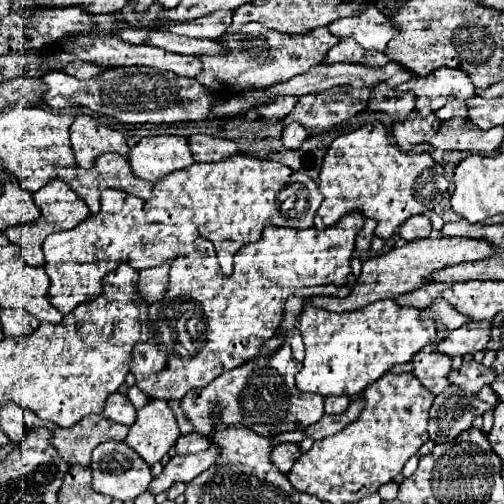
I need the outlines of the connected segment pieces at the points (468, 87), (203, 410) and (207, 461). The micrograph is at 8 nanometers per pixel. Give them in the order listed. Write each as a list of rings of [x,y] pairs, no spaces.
[[[435,69],[435,73],[429,73],[427,77],[413,77],[411,81],[401,83],[397,89],[411,89],[415,93],[415,109],[423,117],[439,109],[445,99],[469,99],[475,95],[471,77],[467,77],[467,73],[461,69]]]
[[[285,343],[283,349],[267,357],[267,361],[259,361],[259,357],[255,357],[237,369],[225,371],[211,381],[211,385],[189,391],[181,399],[181,409],[191,421],[193,431],[203,437],[215,433],[215,425],[219,421],[223,425],[245,425],[265,437],[283,431],[307,429],[323,417],[323,397],[317,393],[303,393],[295,387],[295,375],[299,369],[301,363],[291,357],[291,349]]]
[[[211,443],[211,447],[205,453],[171,457],[171,461],[165,465],[163,473],[151,481],[149,491],[157,495],[157,493],[169,489],[177,481],[189,483],[193,477],[197,477],[199,473],[203,473],[205,469],[209,469],[217,461],[217,453],[219,453],[217,445]]]

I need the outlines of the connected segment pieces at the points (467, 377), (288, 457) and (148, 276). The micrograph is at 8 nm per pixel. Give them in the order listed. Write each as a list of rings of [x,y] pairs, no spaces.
[[[479,361],[463,363],[461,369],[449,373],[449,381],[457,383],[459,387],[463,387],[471,393],[477,393],[483,385],[491,385],[491,381],[495,381],[495,369],[485,367]]]
[[[279,443],[273,447],[273,453],[271,453],[271,461],[281,473],[287,473],[299,457],[301,457],[301,449],[297,443]]]
[[[159,265],[139,271],[139,295],[147,303],[155,303],[165,295],[169,265]]]

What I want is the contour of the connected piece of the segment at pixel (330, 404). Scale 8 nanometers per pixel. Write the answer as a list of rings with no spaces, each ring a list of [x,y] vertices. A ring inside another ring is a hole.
[[[325,397],[325,413],[339,415],[343,413],[351,403],[351,397]]]

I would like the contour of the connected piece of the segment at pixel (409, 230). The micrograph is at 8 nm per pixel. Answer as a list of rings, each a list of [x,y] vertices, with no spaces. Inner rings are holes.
[[[419,215],[419,217],[409,217],[401,227],[399,227],[399,235],[407,241],[413,241],[417,237],[429,237],[431,235],[431,223],[427,215]]]

